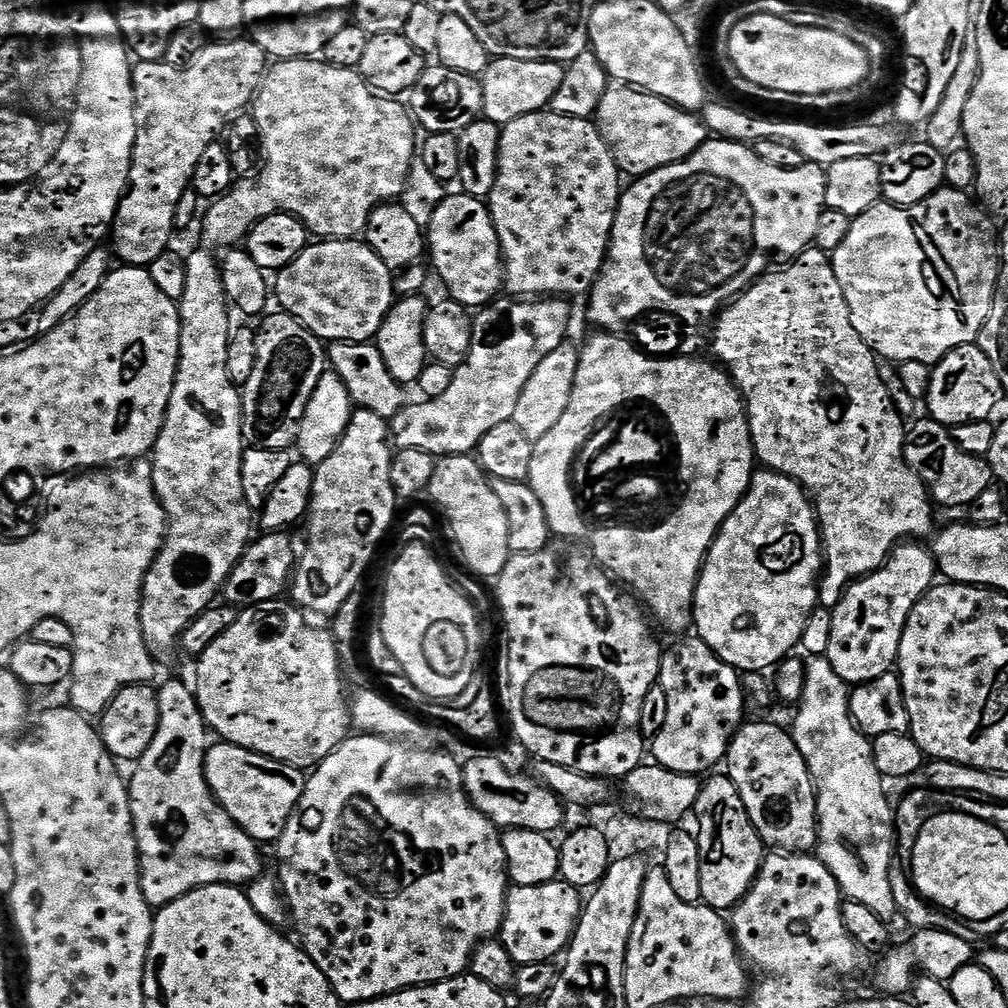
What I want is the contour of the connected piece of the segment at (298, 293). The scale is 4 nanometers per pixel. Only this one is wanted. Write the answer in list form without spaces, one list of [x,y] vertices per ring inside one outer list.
[[[363,239],[326,240],[309,243],[307,248],[294,258],[286,267],[281,268],[274,276],[274,300],[281,309],[289,312],[296,320],[300,320],[320,340],[325,342],[347,342],[363,344],[375,337],[382,326],[386,314],[394,303],[392,295],[392,269],[370,250]]]

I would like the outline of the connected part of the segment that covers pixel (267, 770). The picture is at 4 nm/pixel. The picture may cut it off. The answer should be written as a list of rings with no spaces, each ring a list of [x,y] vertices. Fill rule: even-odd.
[[[216,742],[204,759],[204,773],[216,801],[234,818],[234,822],[250,839],[257,842],[280,839],[286,822],[304,793],[305,773],[301,769],[266,758],[257,752],[233,744]]]

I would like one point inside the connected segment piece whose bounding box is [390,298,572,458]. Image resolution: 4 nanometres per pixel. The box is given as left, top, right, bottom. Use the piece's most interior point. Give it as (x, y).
(509, 337)

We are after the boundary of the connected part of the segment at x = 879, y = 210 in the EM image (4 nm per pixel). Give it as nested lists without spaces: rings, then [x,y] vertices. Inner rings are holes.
[[[945,186],[939,188],[934,194],[930,194],[930,198],[911,204],[909,208],[902,208],[887,202],[876,204],[870,210],[866,210],[866,214],[853,219],[850,234],[846,234],[842,246],[838,246],[838,250],[830,254],[832,269],[838,278],[838,286],[842,286],[846,306],[850,306],[850,322],[854,322],[854,330],[858,330],[862,342],[866,342],[866,346],[870,346],[881,361],[896,360],[897,365],[906,362],[922,362],[935,366],[946,354],[950,354],[950,350],[979,341],[980,332],[988,320],[996,297],[996,289],[1000,286],[1000,241],[998,227],[996,228],[997,221],[970,197],[968,192],[960,192],[957,188]]]

